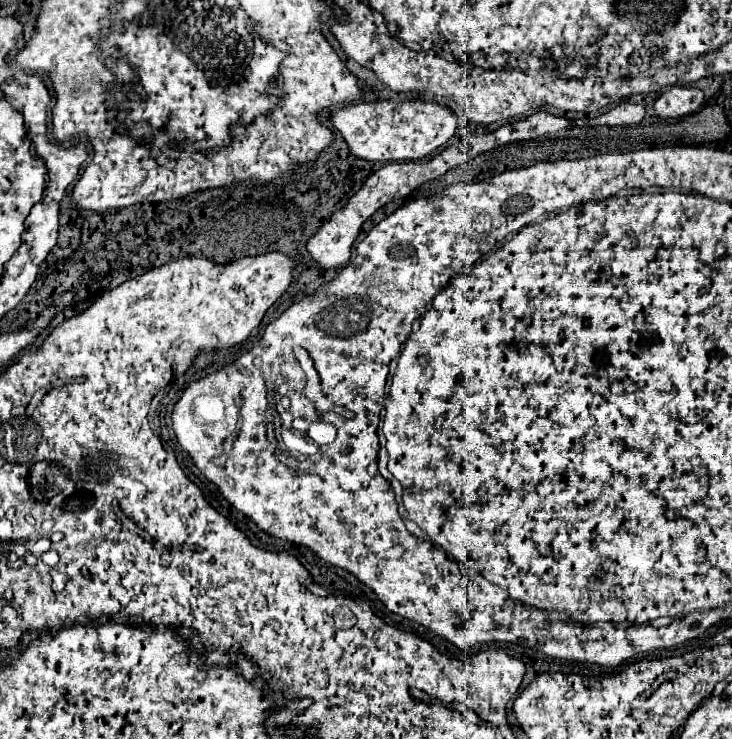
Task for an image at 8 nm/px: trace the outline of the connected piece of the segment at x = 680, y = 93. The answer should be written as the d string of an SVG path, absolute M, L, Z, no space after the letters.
M674 85L666 93L662 93L660 99L656 99L654 109L662 119L678 119L698 111L702 101L704 101L704 93L700 89Z

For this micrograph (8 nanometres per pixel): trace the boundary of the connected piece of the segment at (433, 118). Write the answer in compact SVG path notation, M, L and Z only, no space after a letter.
M362 101L330 113L352 155L364 161L418 161L442 147L458 127L456 115L434 101Z

